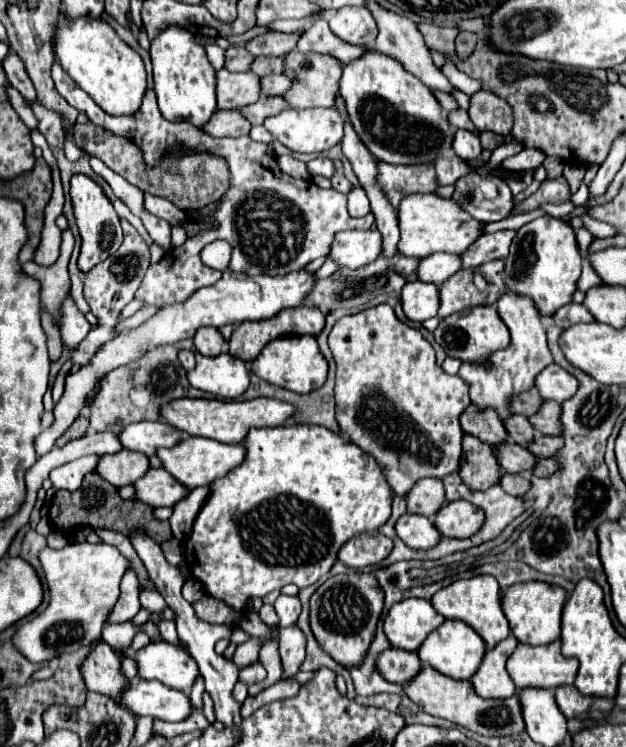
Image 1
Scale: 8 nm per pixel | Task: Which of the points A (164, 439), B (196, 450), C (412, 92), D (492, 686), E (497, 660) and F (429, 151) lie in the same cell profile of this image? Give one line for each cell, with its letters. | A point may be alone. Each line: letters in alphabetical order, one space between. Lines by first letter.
A
B
C F
D E

